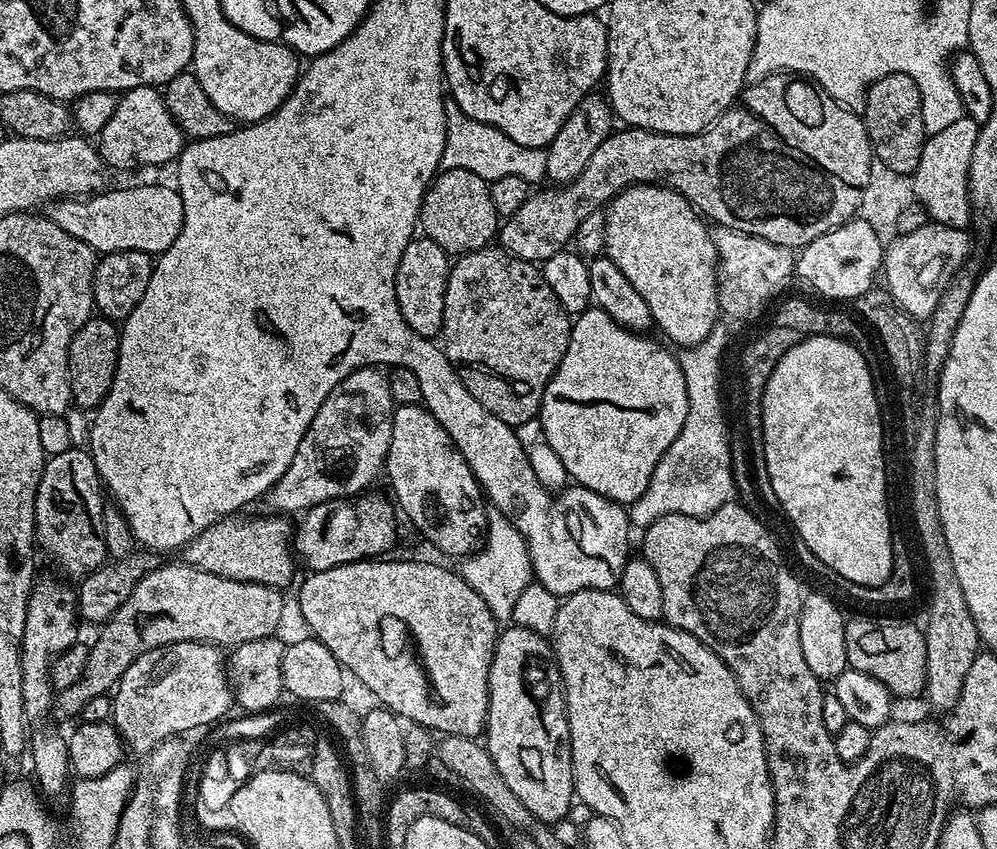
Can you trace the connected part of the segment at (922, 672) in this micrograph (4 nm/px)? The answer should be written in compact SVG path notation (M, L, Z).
M856 616L845 619L846 658L848 666L878 678L893 697L917 696L928 682L926 674L926 642L924 633L908 620L875 620L872 616Z

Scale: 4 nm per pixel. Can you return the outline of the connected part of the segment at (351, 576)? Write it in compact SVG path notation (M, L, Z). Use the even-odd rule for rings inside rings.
M373 558L359 560L353 564L334 566L330 570L322 570L305 575L300 584L300 616L315 639L321 640L338 658L338 662L349 673L352 672L377 696L379 703L396 716L413 724L421 724L440 734L449 736L479 737L485 731L488 722L488 679L490 678L490 662L494 658L494 646L498 635L498 621L490 614L490 606L470 590L470 586L461 578L459 571L443 568L440 564L427 564L424 560L392 560L393 558Z

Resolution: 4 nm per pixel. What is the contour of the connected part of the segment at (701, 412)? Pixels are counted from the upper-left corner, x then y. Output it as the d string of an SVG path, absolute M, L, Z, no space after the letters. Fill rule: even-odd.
M718 322L710 334L702 342L698 342L693 348L681 348L678 352L680 369L682 370L682 378L686 378L686 398L688 399L688 409L686 410L686 422L682 426L682 430L678 434L678 438L674 438L674 442L670 442L670 450L666 450L666 454L662 454L662 458L658 462L658 466L654 466L654 474L650 478L650 486L646 486L646 494L642 494L642 498L638 498L628 508L628 518L633 529L643 530L654 522L658 522L658 518L662 518L666 514L686 514L687 516L709 516L714 510L718 510L723 504L729 503L733 499L732 496L736 492L736 480L732 477L732 448L728 445L728 420L724 417L724 400L720 397L720 359L724 356L724 347L728 344L728 332L723 328L724 324Z

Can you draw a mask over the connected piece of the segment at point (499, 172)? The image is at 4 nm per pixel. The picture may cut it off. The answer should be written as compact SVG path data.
M451 96L445 97L444 114L446 116L446 138L440 159L442 170L469 170L470 173L477 174L489 182L502 177L520 177L529 184L535 184L546 178L547 149L518 145L496 127L470 118L458 106L457 100Z

